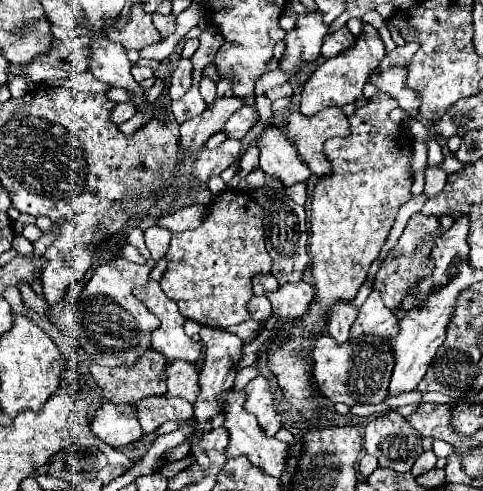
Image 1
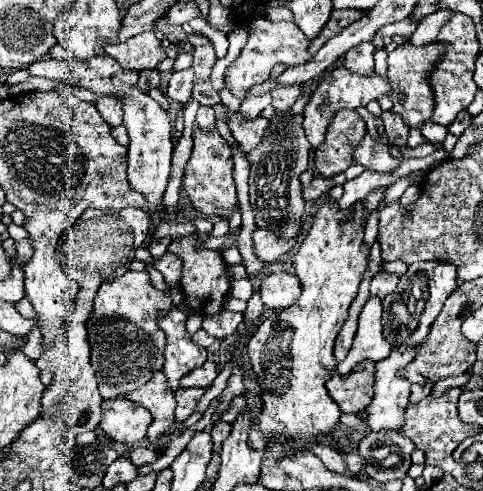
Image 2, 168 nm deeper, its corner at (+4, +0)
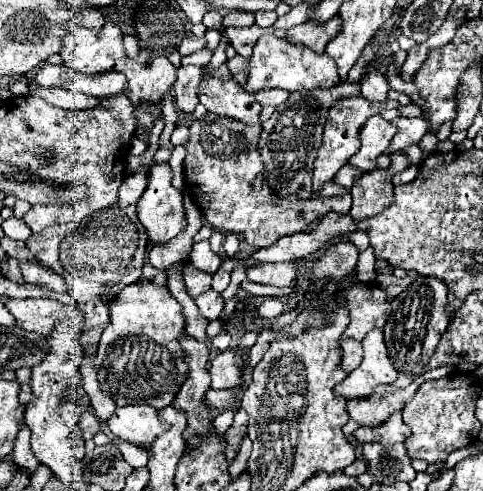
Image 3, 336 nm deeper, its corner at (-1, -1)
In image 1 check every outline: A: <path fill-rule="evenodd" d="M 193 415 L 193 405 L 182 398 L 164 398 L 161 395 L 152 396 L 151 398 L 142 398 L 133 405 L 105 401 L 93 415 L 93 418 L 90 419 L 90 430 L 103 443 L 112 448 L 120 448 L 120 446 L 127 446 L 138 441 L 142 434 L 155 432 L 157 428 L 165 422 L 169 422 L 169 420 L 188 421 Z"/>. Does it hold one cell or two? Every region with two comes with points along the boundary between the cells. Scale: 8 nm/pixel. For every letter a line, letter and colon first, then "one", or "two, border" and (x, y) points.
A: two, border (133, 405), (137, 419), (143, 433)

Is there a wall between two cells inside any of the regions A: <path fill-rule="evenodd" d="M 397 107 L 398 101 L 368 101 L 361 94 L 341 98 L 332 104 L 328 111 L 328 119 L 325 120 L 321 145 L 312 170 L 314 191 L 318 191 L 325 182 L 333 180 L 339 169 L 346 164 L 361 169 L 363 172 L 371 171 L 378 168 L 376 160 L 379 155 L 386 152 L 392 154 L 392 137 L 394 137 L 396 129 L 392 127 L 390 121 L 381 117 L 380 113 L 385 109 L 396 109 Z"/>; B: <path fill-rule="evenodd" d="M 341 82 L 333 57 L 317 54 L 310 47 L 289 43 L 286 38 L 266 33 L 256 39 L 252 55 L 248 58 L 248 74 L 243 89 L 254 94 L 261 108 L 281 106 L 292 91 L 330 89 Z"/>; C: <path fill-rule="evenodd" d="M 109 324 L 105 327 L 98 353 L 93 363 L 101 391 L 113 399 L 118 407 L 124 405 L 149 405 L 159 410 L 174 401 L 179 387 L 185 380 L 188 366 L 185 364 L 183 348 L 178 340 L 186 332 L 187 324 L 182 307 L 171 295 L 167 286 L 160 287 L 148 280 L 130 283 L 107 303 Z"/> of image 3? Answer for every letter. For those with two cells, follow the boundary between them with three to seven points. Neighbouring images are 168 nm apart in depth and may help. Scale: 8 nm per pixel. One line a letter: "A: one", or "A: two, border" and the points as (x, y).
A: two, border (379, 114), (373, 114), (360, 127), (360, 144), (348, 163)
B: two, border (289, 92), (284, 88), (274, 87), (264, 88), (253, 93)
C: one

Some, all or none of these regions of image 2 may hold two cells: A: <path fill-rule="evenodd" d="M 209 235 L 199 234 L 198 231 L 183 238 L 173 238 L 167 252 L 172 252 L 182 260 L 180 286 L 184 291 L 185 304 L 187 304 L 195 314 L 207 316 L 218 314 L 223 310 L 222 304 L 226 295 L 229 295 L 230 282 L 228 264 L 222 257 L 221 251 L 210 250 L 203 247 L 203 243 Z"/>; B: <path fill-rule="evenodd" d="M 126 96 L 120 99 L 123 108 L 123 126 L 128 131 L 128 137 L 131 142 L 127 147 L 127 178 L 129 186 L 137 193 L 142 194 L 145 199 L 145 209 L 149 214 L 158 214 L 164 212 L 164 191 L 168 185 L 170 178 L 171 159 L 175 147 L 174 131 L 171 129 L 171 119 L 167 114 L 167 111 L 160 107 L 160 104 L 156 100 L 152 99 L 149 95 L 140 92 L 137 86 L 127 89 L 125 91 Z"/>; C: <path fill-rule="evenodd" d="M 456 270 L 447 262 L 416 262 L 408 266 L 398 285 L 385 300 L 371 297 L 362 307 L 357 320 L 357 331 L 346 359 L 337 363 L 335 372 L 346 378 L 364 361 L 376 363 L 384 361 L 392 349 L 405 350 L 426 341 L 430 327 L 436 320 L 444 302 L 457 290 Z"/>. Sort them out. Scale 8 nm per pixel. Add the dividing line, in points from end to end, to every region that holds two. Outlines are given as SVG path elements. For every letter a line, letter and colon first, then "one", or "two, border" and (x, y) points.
A: one
B: one
C: two, border (382, 301), (380, 318), (382, 333), (393, 348)

